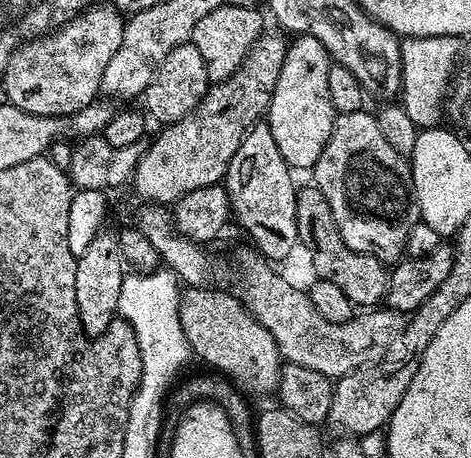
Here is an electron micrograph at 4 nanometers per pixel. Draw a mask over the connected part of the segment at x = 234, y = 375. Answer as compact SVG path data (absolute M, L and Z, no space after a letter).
M194 286L181 296L180 320L183 336L187 336L190 351L197 354L218 375L232 382L242 394L270 394L276 391L283 359L275 336L247 309L236 293L213 290L209 286Z

